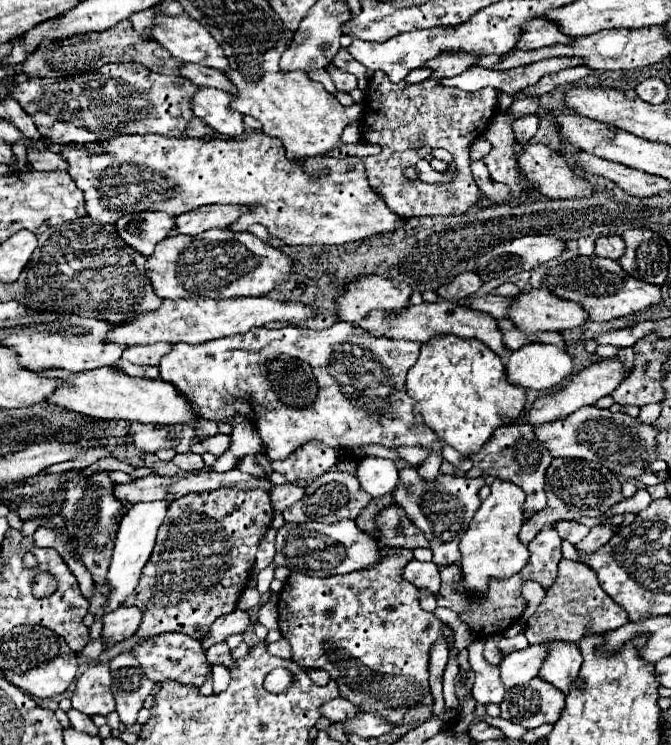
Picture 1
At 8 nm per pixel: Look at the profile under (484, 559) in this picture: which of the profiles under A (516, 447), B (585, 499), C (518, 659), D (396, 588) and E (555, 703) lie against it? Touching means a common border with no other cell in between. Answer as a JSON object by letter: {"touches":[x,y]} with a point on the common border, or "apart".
{"A":{"touches":[522,491]},"B":{"touches":[519,534]},"C":"apart","D":"apart","E":"apart"}

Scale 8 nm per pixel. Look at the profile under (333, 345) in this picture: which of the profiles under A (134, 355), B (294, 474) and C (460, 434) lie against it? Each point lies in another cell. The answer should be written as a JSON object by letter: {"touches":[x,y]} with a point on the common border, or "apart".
{"A":{"touches":[164,355]},"B":{"touches":[306,443]},"C":{"touches":[412,400]}}

